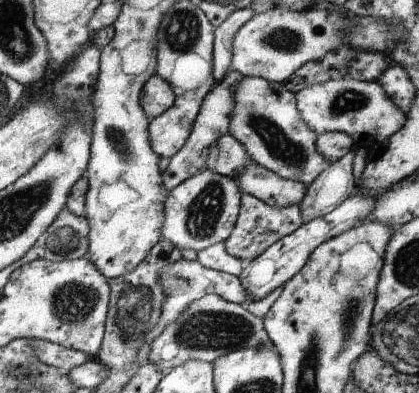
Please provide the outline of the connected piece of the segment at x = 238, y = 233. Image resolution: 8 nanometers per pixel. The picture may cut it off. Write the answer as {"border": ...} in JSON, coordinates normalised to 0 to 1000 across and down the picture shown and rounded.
{"border":[[[599,494],[580,496],[578,539],[566,565],[561,593],[535,618],[549,649],[573,656],[580,669],[609,664],[654,618],[704,593],[726,570],[716,524],[659,529],[630,519],[616,501]]]}

